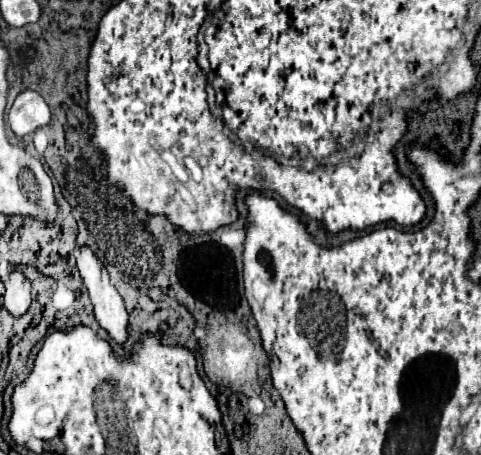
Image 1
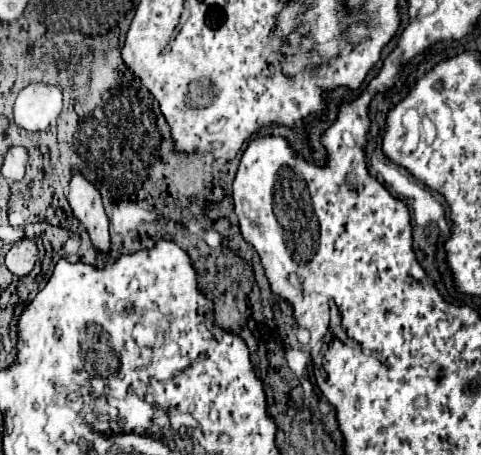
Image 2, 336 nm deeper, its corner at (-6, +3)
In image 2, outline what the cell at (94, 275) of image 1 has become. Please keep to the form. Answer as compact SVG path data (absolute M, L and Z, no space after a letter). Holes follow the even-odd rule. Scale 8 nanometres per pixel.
M74 173L68 183L68 203L74 211L74 217L88 229L92 243L98 251L108 253L110 235L108 235L108 217L102 205L102 197L94 183L88 181L82 173Z

